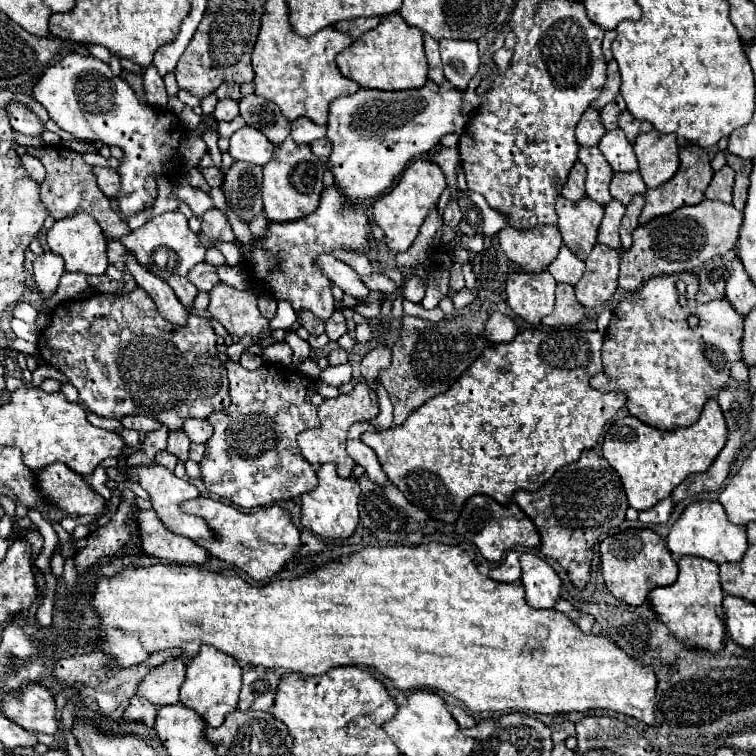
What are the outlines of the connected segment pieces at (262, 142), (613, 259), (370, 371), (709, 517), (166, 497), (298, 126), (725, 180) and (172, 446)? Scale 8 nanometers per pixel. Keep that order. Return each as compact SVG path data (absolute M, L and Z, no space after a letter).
M243 126L231 136L231 146L227 152L233 156L233 160L263 166L271 160L273 148L275 146L263 134L255 132L255 128Z
M597 244L585 262L585 274L575 286L575 296L587 308L601 306L615 294L617 278L619 278L617 250Z
M384 344L377 345L373 348L361 362L361 376L365 378L365 382L369 384L371 390L377 388L377 380L379 380L379 370L389 368L391 364L392 352Z
M695 502L689 504L681 518L673 524L667 536L667 548L675 558L681 556L699 556L707 558L715 564L739 562L747 550L747 532L745 526L737 526L727 522L727 514L719 502Z
M151 464L151 466L137 466L137 468L127 468L125 470L125 478L137 478L137 482L141 484L141 488L149 494L149 500L153 504L153 510L157 514L157 518L163 522L163 526L167 530L171 530L173 534L179 534L179 536L187 536L191 540L199 540L199 538L211 538L211 530L207 526L205 520L197 518L197 516L189 516L185 512L181 512L179 504L185 502L185 500L191 500L191 498L197 498L201 492L189 484L187 480L181 480L177 478L173 472L169 472L167 468L159 466L159 464Z
M295 118L291 122L291 138L297 144L311 144L313 140L323 138L325 132L327 132L327 126L319 126L309 118Z
M723 166L719 172L715 172L709 188L705 190L707 200L719 200L719 202L731 202L731 188L733 188L733 168Z
M171 432L169 434L169 446L167 452L177 456L181 462L189 460L189 438L183 432Z

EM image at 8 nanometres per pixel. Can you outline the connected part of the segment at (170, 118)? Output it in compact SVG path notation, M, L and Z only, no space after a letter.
M69 52L61 60L51 64L35 84L33 98L39 104L43 104L43 108L49 112L49 118L61 130L73 134L79 140L97 140L103 142L105 146L119 146L123 150L123 160L121 166L117 168L117 174L121 178L121 188L115 198L125 218L153 208L157 198L157 178L165 174L169 160L177 154L177 148L185 136L183 122L167 110L159 111L147 104L139 104L129 84L121 76L115 76L107 62L79 52Z

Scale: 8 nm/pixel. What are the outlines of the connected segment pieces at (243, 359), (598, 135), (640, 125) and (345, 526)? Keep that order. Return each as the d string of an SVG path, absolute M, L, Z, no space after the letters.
M245 351L240 357L240 364L251 371L259 369L263 365L262 358L254 353Z
M589 108L581 116L581 122L579 122L579 128L577 128L579 146L597 146L599 140L603 138L603 134L605 134L605 128L601 124L599 112L595 108Z
M627 110L619 116L619 128L627 134L627 140L629 140L631 144L635 142L635 138L637 138L641 132L645 132L645 126L647 126L647 122L641 122L641 120L633 118Z
M323 464L317 470L317 488L301 494L301 524L317 536L347 540L359 522L359 482L355 478L339 478L335 464Z

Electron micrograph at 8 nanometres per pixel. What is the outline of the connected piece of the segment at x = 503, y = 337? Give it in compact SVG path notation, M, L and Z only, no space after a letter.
M493 312L487 322L485 322L485 328L483 328L483 336L493 342L493 344L503 344L503 342L511 342L517 334L517 326L515 322L501 314L501 312Z

